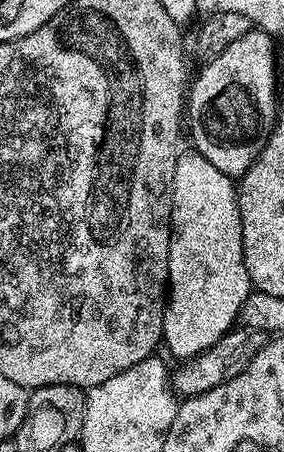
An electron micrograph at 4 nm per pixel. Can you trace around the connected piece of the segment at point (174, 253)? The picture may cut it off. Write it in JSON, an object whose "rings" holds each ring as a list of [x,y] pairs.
{"rings":[[[196,151],[179,152],[176,179],[172,179],[174,204],[170,211],[170,258],[168,259],[168,300],[162,316],[164,349],[179,362],[208,351],[216,342],[235,328],[242,304],[252,292],[250,276],[242,258],[242,224],[238,210],[238,191],[235,182],[220,167],[212,167],[204,155]]]}

